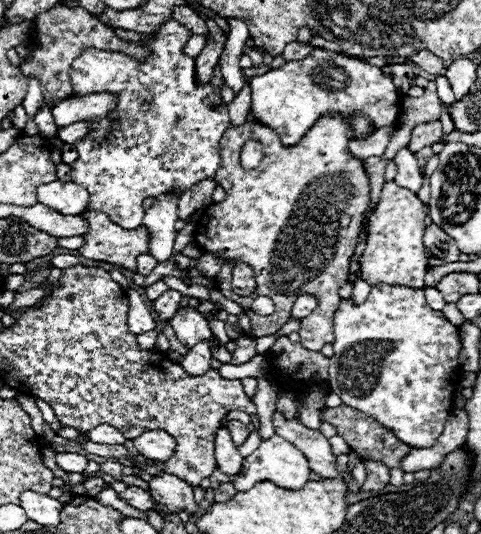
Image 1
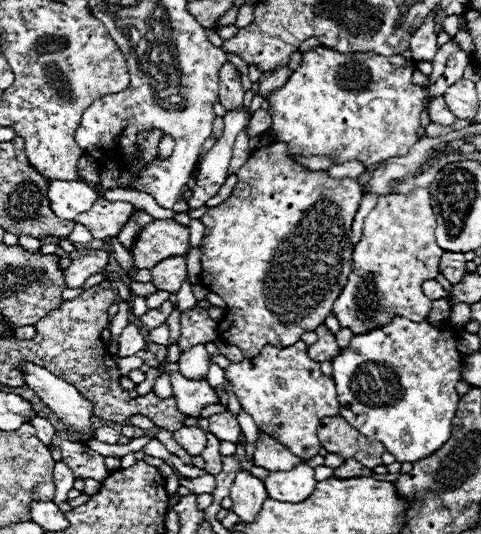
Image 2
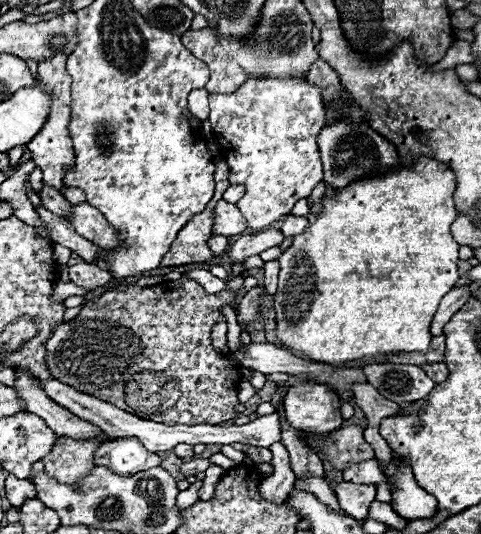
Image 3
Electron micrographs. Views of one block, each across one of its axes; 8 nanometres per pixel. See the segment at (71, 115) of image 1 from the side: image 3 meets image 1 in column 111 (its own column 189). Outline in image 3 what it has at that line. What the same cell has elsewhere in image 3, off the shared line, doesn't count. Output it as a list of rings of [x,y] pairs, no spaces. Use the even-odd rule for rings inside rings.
[[[204,88],[190,92],[190,96],[188,96],[188,110],[198,120],[206,120],[208,118],[208,92]]]

